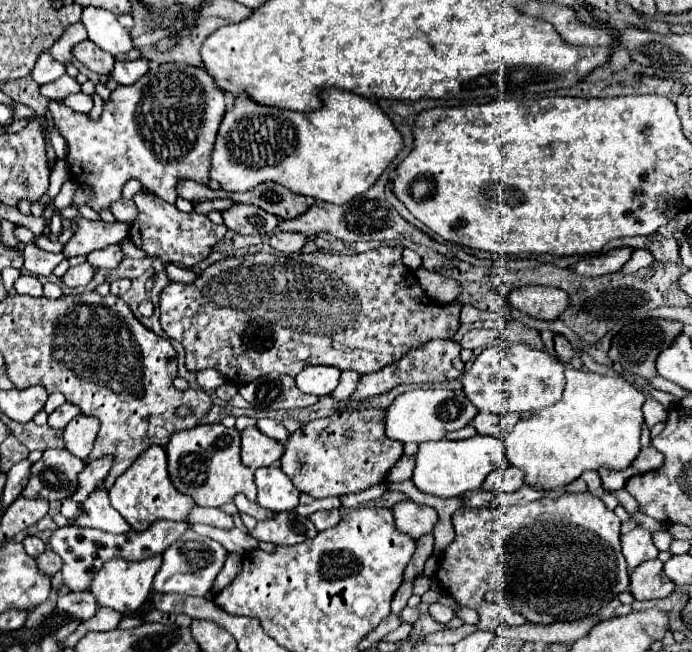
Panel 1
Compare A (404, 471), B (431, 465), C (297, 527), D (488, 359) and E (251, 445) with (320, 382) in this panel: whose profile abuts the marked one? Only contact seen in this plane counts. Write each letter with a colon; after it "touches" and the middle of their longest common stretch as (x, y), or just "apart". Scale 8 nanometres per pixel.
A: apart
B: apart
C: apart
D: apart
E: apart

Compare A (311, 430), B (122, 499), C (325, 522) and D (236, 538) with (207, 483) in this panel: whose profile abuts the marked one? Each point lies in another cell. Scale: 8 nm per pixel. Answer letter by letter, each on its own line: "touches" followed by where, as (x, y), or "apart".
A: apart
B: touches (171, 480)
C: apart
D: apart

